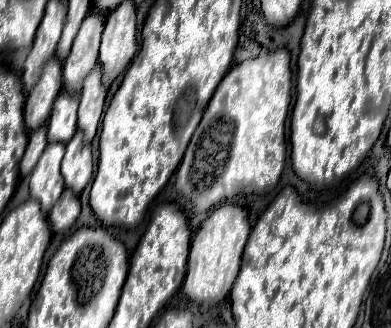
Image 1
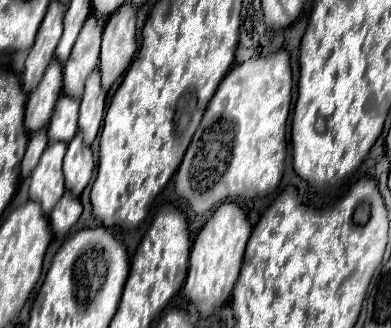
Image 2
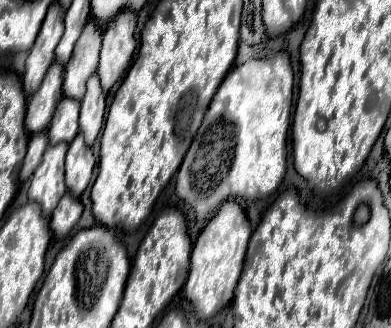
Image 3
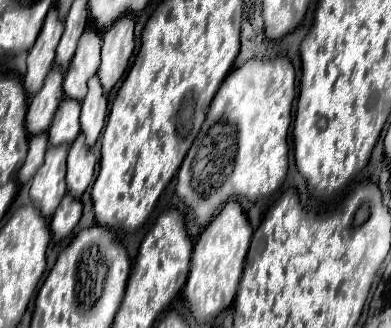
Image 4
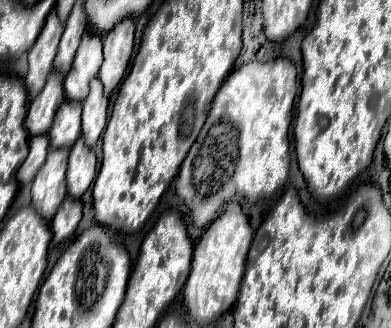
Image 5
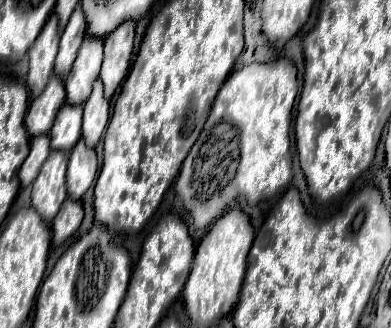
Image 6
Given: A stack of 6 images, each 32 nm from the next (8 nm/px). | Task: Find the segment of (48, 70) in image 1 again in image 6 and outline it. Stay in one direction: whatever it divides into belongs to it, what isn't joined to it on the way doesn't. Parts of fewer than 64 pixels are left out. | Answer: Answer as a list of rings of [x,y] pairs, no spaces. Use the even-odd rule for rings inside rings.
[[[52,76],[52,80],[48,82],[44,94],[40,94],[32,104],[30,110],[24,118],[24,124],[28,128],[30,136],[42,136],[48,134],[54,118],[58,114],[58,110],[62,108],[66,100],[66,88],[64,88],[64,80],[60,76]]]

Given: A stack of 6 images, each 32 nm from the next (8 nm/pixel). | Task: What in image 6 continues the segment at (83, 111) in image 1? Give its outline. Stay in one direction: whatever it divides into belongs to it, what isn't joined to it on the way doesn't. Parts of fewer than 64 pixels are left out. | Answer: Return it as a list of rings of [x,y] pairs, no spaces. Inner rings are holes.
[[[96,80],[92,94],[84,104],[84,124],[82,124],[82,138],[90,148],[96,148],[96,144],[100,142],[108,118],[110,118],[110,102],[102,94],[100,80]]]

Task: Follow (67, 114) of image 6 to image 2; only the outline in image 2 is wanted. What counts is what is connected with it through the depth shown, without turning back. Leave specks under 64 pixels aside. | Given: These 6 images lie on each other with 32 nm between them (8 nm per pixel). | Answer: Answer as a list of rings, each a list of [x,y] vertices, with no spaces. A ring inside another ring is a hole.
[[[60,96],[56,102],[56,112],[48,124],[48,140],[54,142],[70,142],[78,130],[78,108],[80,100],[70,96]]]

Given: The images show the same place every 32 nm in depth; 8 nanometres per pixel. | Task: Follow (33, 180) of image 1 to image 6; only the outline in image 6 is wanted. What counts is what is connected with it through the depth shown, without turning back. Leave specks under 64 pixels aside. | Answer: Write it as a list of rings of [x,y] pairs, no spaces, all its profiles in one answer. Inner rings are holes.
[[[52,150],[52,156],[48,156],[44,168],[40,170],[40,176],[34,180],[32,206],[36,212],[40,212],[46,224],[54,220],[62,202],[66,200],[66,164],[68,152]]]

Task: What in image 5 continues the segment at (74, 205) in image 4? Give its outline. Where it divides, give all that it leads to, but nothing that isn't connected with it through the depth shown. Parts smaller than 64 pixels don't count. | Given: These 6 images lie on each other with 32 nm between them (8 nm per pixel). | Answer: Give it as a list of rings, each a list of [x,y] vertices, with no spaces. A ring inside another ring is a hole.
[[[70,196],[64,198],[64,204],[60,206],[60,212],[56,212],[54,220],[52,220],[52,242],[60,244],[64,242],[68,236],[74,234],[74,230],[78,228],[78,222],[82,220],[82,202],[74,200]]]

